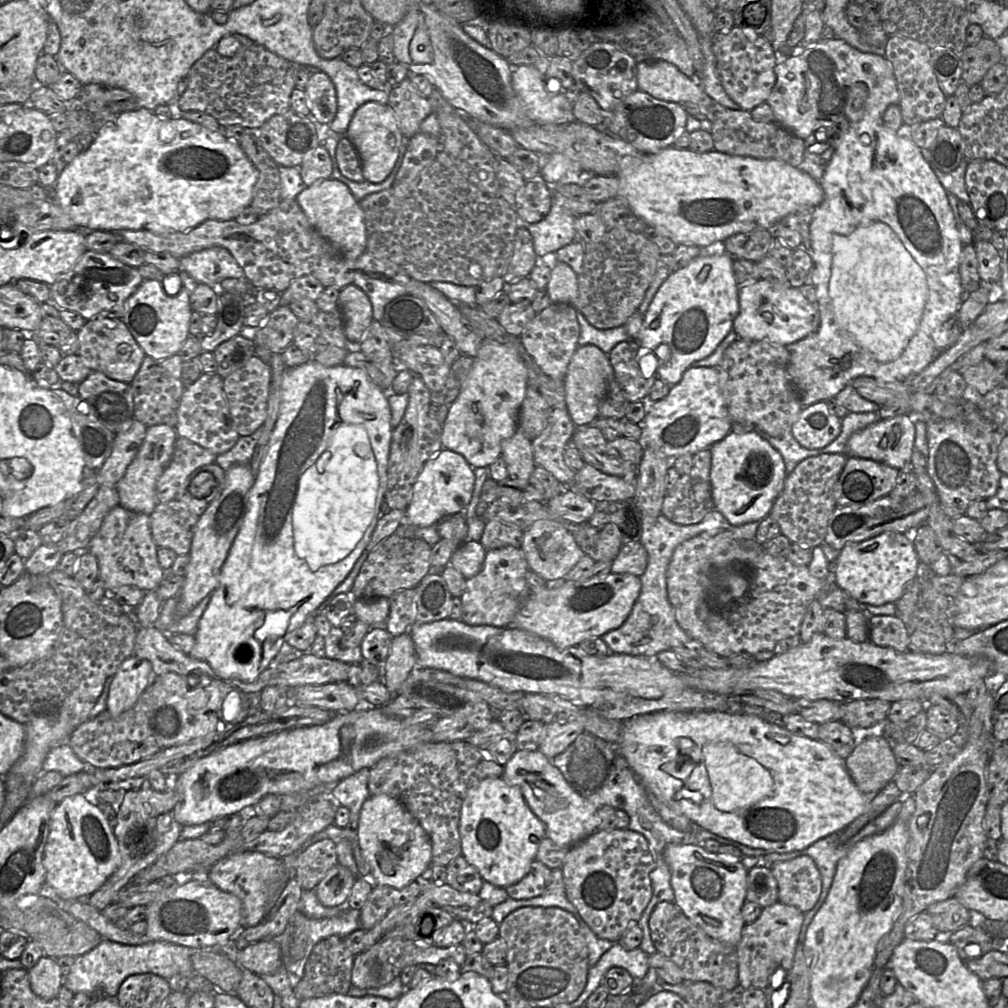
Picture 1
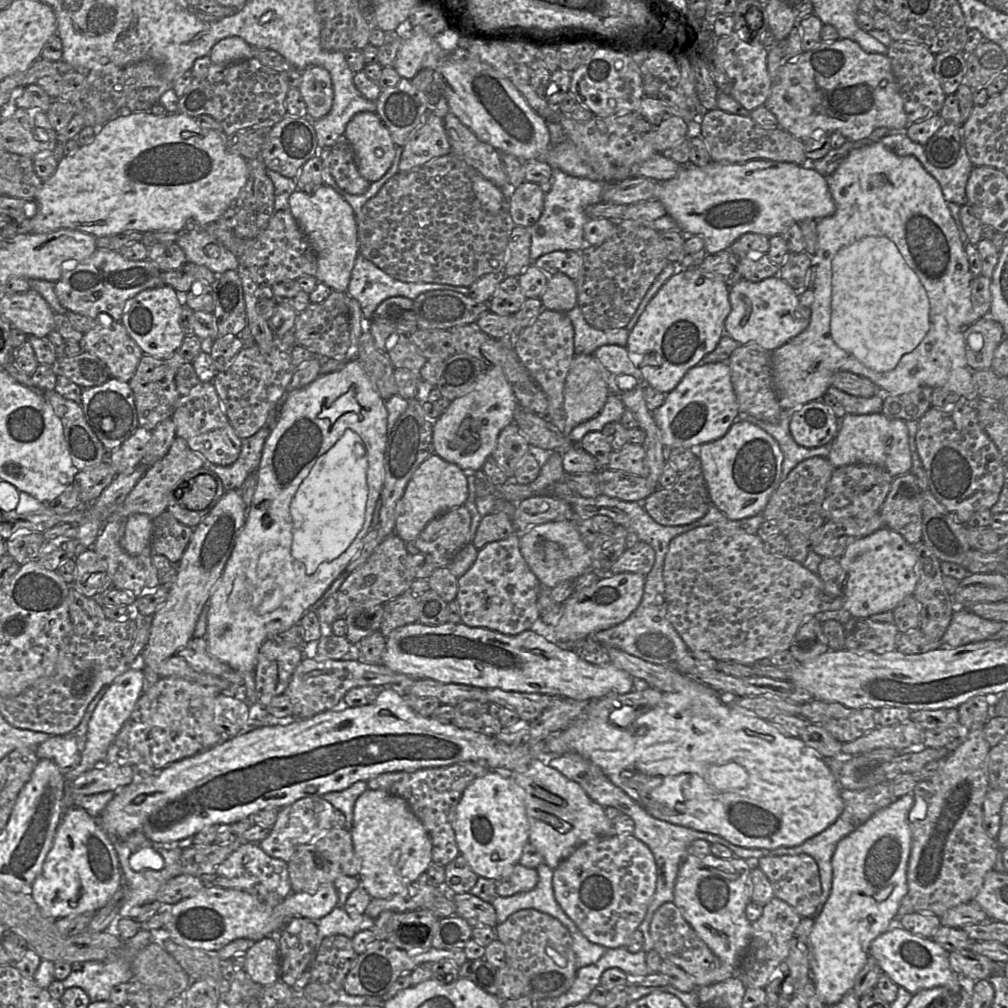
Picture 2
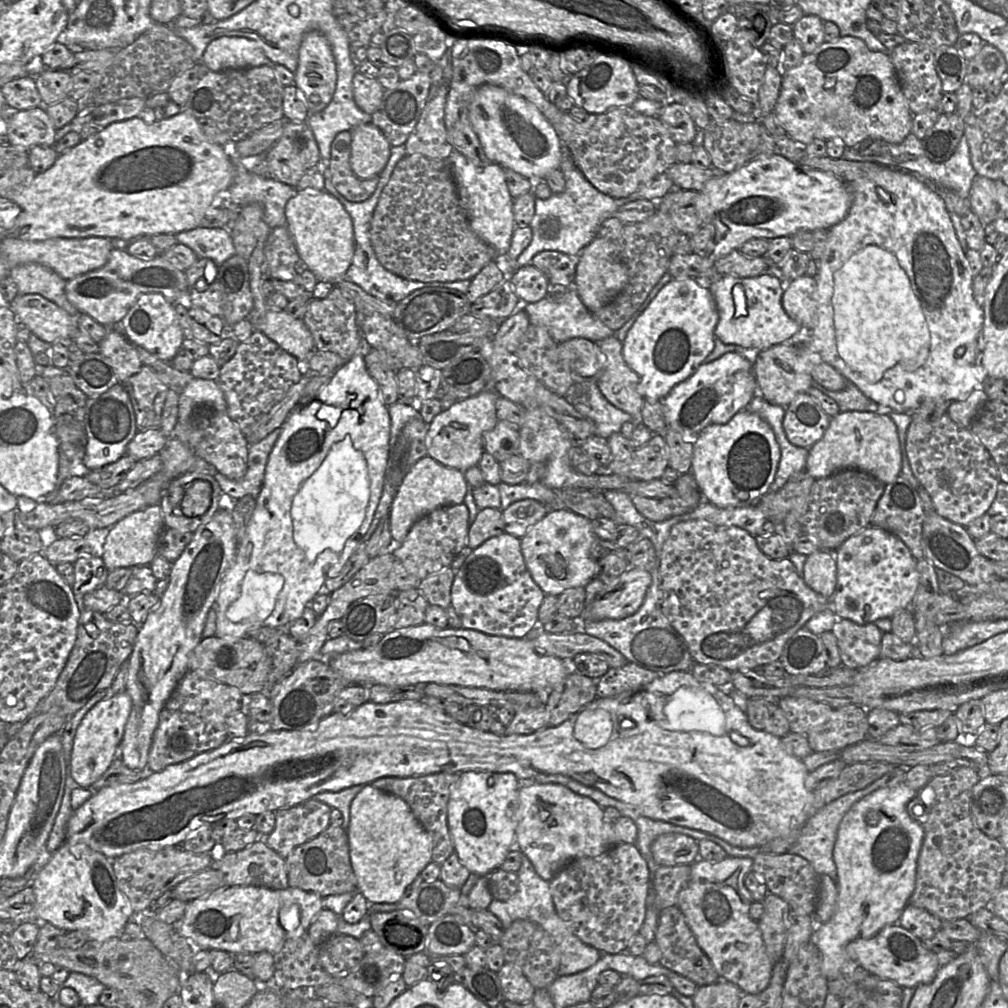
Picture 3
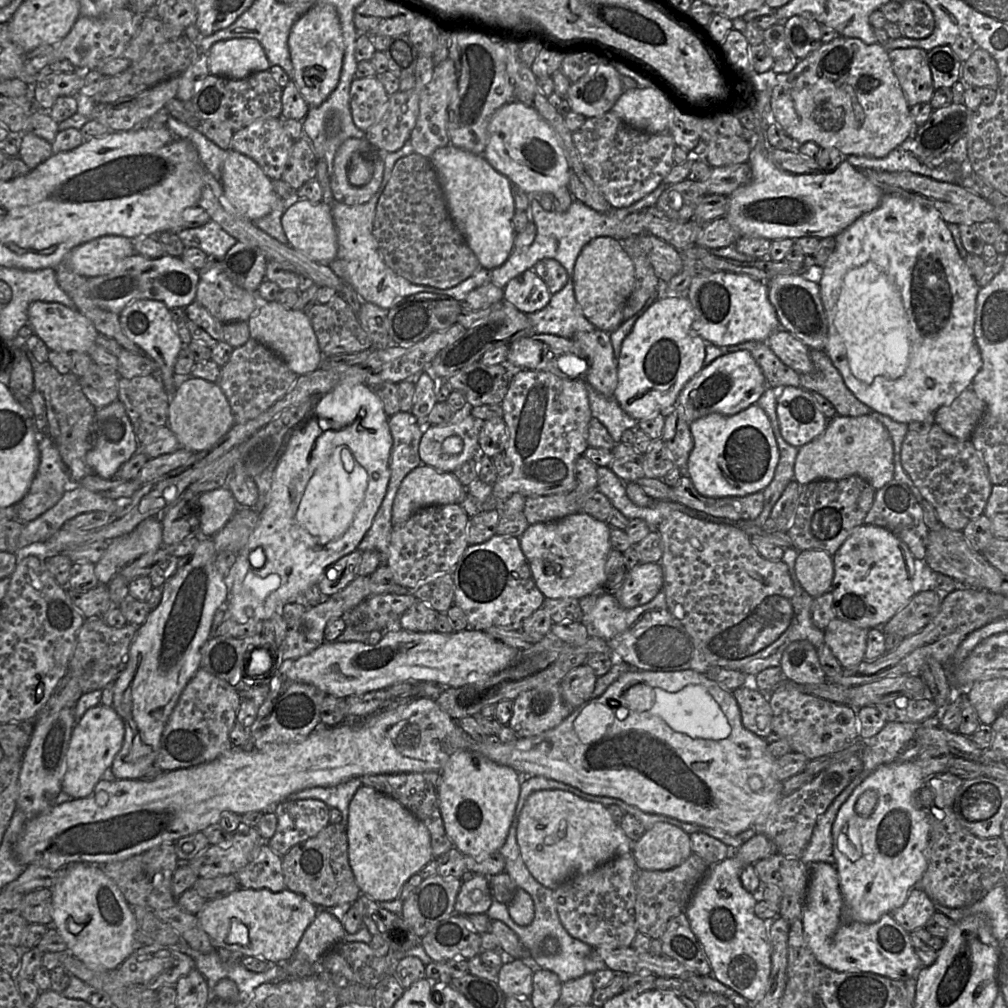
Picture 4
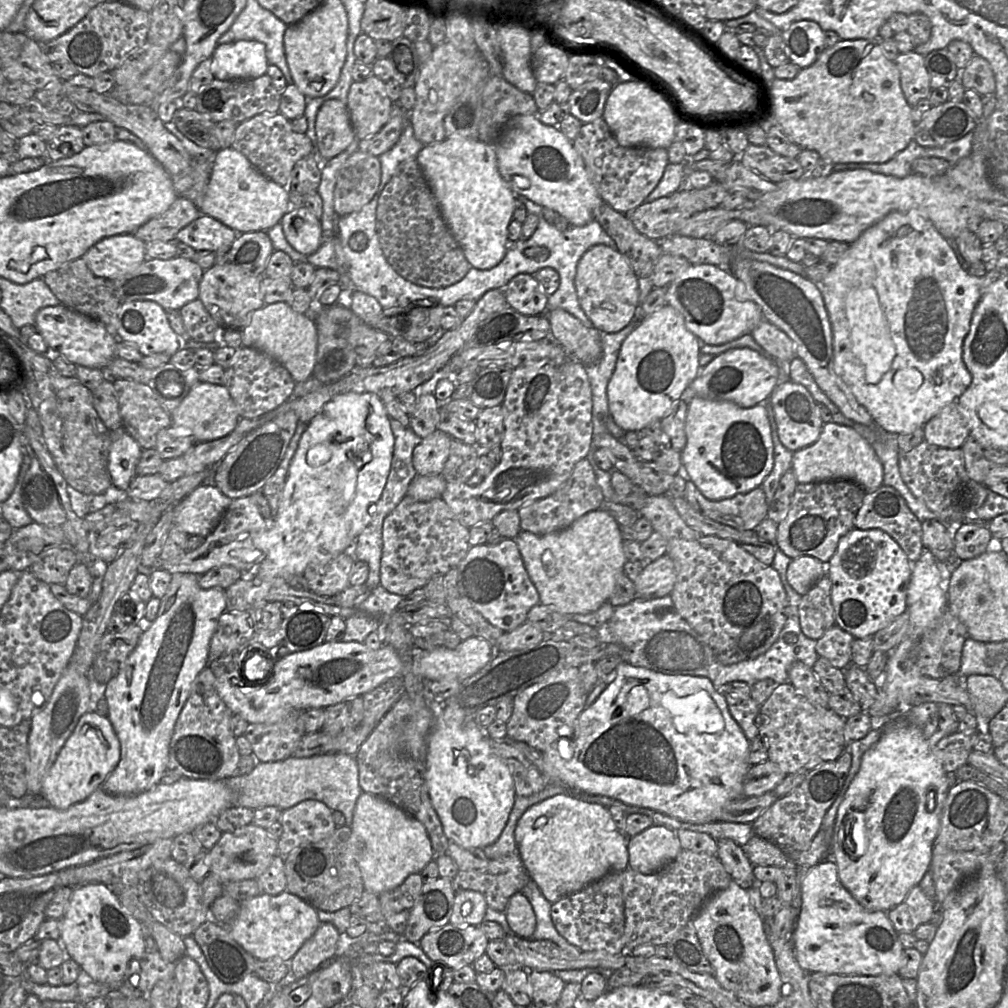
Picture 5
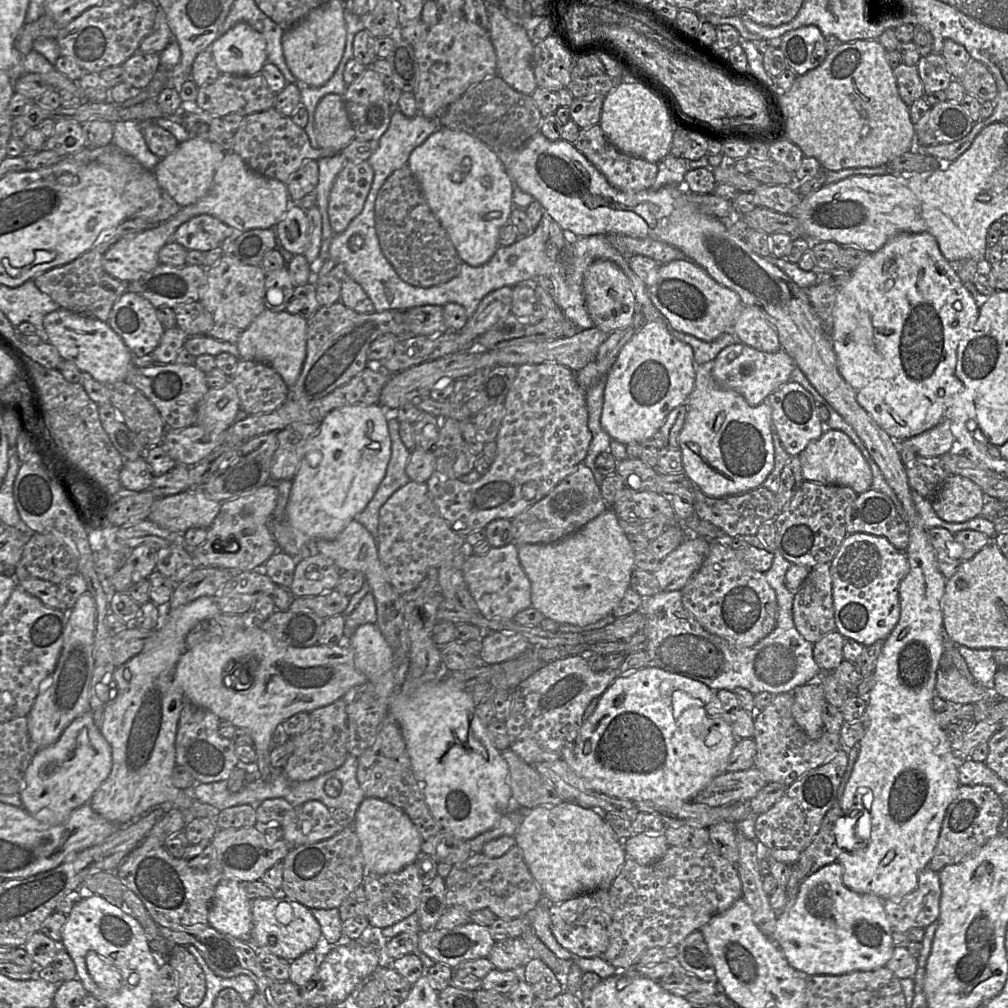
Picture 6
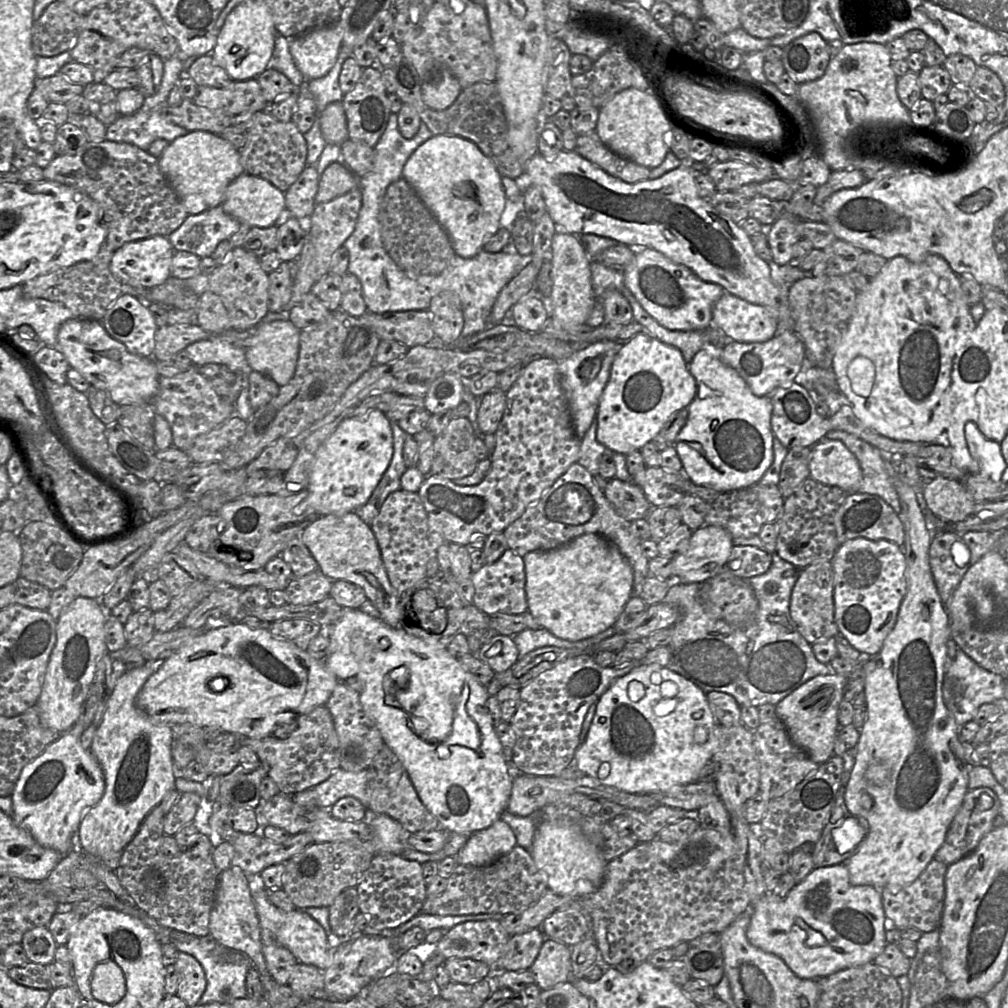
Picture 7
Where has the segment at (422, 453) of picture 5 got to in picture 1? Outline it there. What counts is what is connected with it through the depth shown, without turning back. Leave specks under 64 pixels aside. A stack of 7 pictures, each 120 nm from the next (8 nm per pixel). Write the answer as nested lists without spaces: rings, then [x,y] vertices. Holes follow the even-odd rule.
[[[482,340],[457,398],[442,424],[442,447],[462,455],[472,468],[489,467],[501,456],[502,442],[518,429],[518,414],[528,387],[526,366],[513,347]]]

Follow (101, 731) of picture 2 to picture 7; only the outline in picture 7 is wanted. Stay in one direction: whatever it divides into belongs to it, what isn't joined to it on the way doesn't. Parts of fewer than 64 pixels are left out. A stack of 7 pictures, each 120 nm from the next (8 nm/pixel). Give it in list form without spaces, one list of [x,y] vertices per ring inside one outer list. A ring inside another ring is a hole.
[[[93,681],[76,722],[23,767],[10,795],[14,823],[29,832],[40,845],[54,849],[62,856],[76,847],[81,817],[99,802],[104,792],[102,768],[91,751],[83,748],[80,742],[82,733],[92,723],[97,706],[104,698],[104,687]]]

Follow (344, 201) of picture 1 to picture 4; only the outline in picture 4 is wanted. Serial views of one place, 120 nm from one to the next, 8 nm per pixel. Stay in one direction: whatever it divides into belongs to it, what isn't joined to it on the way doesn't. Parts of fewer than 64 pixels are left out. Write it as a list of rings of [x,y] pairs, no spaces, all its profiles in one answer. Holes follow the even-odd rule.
[[[300,200],[289,207],[281,218],[282,228],[289,246],[301,252],[307,258],[323,265],[329,265],[337,255],[337,232],[330,206],[323,201],[314,203]]]

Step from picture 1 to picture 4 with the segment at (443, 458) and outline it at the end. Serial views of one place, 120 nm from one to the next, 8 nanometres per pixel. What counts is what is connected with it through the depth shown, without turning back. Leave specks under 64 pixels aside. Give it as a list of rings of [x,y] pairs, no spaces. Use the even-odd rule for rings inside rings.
[[[420,464],[402,480],[392,508],[392,528],[407,520],[414,512],[429,505],[460,504],[467,495],[466,487],[452,473],[439,471],[431,466]]]

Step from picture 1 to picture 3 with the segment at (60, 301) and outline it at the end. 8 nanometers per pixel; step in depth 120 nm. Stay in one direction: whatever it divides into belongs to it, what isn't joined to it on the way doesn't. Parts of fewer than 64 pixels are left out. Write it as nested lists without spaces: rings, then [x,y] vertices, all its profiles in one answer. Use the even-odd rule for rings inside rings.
[[[112,249],[103,267],[67,280],[65,285],[67,299],[80,313],[89,315],[108,328],[119,329],[120,322],[139,295],[160,293],[172,305],[180,304],[189,309],[193,307],[190,304],[189,290],[185,273],[161,254],[151,259],[141,259],[130,255],[126,249]]]

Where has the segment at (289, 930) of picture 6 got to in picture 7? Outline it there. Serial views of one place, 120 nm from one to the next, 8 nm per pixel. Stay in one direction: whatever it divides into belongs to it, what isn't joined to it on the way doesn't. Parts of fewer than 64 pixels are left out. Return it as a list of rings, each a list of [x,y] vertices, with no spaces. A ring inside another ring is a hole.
[[[259,875],[249,876],[249,888],[259,918],[261,930],[268,930],[275,941],[292,952],[298,962],[325,970],[332,962],[332,949],[324,928],[303,910],[284,911],[271,904]]]

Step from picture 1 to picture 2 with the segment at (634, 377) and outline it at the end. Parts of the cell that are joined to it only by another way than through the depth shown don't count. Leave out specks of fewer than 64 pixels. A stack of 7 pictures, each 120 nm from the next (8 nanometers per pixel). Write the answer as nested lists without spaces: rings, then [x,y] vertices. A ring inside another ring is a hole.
[[[603,345],[596,349],[593,355],[608,372],[608,382],[612,377],[616,380],[621,374],[634,375],[639,379],[644,379],[641,369],[630,360],[626,346]]]

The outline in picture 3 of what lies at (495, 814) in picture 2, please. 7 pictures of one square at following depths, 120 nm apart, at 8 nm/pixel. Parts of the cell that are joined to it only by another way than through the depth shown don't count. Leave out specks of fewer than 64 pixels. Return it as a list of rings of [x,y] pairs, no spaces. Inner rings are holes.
[[[470,771],[459,774],[452,785],[447,807],[447,824],[454,852],[461,863],[471,872],[489,876],[500,869],[509,851],[515,846],[515,834],[521,819],[520,787],[523,781],[511,772]]]

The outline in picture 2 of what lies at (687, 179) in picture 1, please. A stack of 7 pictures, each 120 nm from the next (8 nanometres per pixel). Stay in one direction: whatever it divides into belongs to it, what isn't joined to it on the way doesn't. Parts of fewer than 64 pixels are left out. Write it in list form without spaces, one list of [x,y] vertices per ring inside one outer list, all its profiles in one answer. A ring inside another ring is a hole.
[[[755,159],[743,163],[711,161],[704,167],[692,164],[682,166],[674,178],[656,184],[653,199],[663,204],[684,235],[703,238],[707,255],[728,250],[745,233],[762,234],[770,238],[781,235],[793,224],[806,219],[820,220],[831,216],[836,210],[827,178],[809,165]]]

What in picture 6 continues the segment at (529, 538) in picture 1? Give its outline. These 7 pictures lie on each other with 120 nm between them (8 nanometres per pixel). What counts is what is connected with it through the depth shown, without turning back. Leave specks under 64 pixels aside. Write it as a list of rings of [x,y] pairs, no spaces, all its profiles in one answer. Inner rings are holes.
[[[608,507],[573,534],[548,544],[517,545],[518,558],[531,583],[531,607],[557,623],[585,626],[599,621],[621,602],[635,569],[635,551],[619,526],[618,516]]]

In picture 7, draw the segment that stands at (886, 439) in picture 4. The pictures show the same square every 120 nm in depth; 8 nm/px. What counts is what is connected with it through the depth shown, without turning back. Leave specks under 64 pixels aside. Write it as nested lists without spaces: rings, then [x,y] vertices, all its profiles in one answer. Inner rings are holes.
[[[822,439],[811,447],[810,477],[822,484],[856,493],[862,470],[855,455],[839,440]]]

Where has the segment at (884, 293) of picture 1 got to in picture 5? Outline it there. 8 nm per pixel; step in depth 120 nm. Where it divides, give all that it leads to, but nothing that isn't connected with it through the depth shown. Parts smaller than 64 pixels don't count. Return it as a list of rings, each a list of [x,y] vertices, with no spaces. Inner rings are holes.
[[[873,288],[852,290],[846,298],[846,316],[849,322],[853,353],[865,368],[866,381],[876,384],[891,368],[896,355],[895,344],[876,291]]]

